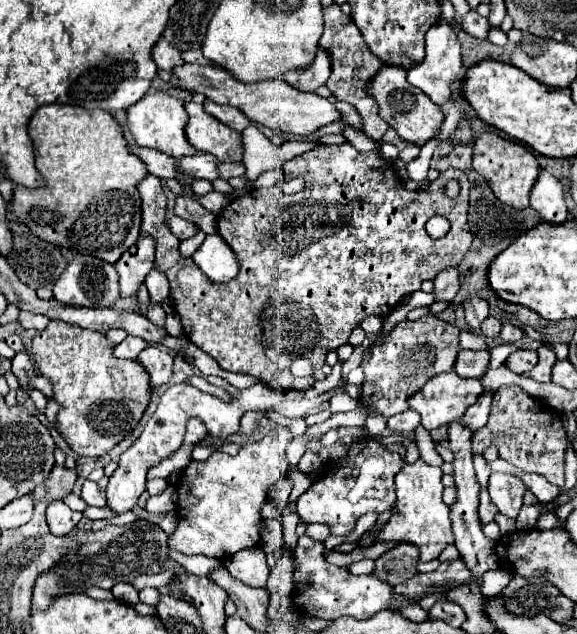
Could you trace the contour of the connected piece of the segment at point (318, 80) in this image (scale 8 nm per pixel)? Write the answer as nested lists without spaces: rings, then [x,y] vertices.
[[[318,50],[312,66],[304,68],[304,70],[296,70],[296,72],[288,72],[286,74],[286,82],[292,84],[292,88],[302,90],[302,92],[314,92],[318,86],[324,86],[326,80],[330,76],[330,56],[326,54],[326,50]]]

